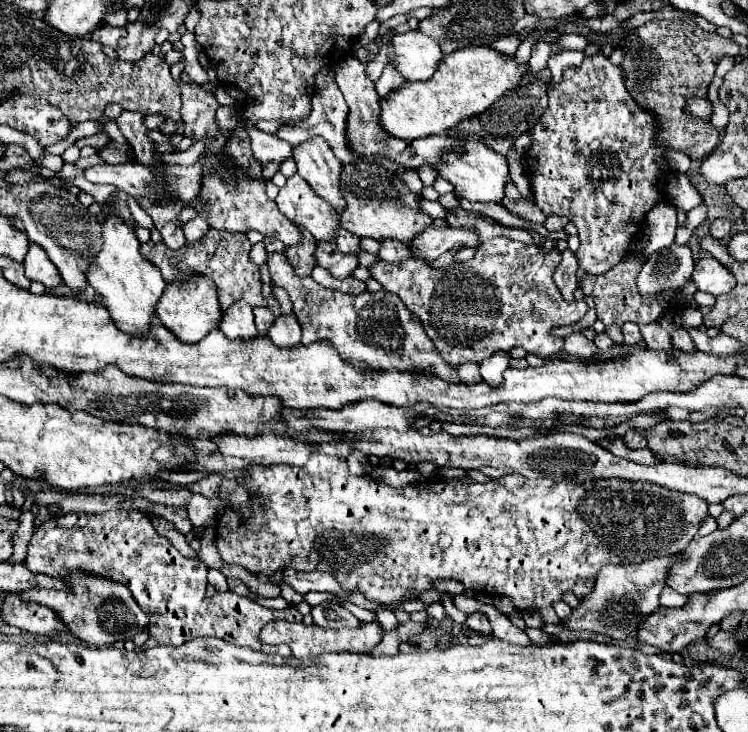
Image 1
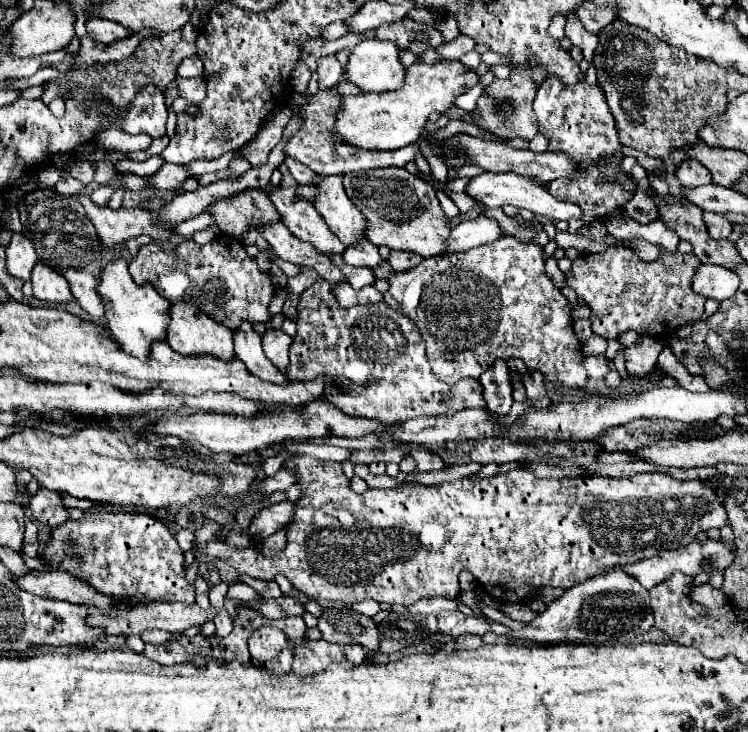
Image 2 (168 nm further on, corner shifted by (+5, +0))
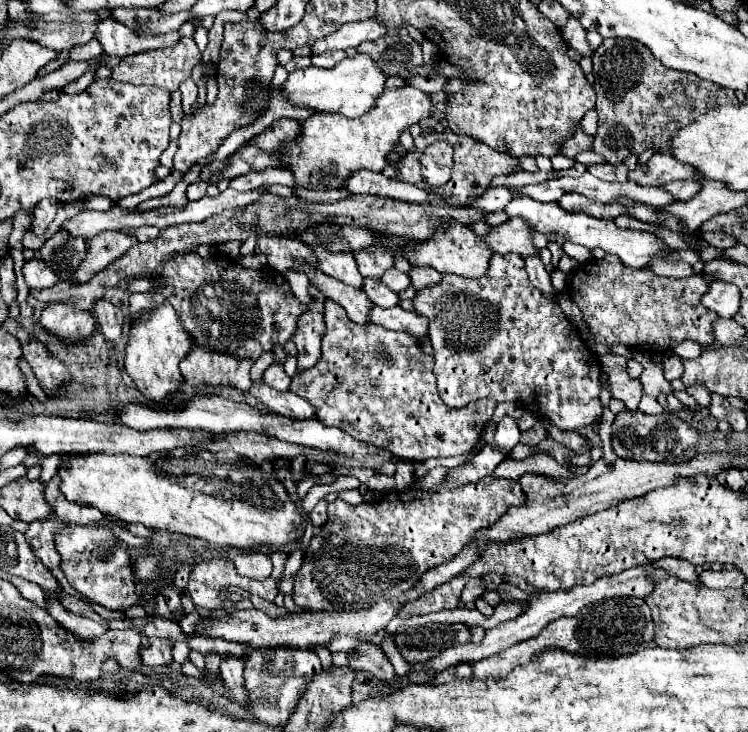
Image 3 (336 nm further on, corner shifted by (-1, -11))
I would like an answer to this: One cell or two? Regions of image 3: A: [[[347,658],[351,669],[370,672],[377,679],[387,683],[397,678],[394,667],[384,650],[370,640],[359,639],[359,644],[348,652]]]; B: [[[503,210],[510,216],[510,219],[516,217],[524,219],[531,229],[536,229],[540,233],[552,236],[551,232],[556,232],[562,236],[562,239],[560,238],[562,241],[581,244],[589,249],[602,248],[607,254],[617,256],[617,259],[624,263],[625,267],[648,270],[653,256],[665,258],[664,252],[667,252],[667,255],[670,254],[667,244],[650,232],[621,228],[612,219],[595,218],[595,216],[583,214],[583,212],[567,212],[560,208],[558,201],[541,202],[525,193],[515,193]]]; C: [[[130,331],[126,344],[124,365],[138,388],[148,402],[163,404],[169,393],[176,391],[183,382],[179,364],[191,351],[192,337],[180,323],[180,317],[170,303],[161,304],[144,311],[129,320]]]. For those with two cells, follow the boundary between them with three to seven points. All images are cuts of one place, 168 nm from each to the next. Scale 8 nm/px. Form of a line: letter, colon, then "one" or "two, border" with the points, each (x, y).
A: one
B: one
C: one

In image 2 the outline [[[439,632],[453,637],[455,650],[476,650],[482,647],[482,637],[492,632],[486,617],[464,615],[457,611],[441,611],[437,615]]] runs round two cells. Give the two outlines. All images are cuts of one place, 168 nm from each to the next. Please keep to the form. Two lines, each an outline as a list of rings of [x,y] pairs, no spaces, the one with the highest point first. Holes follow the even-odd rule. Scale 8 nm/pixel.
[[[441,611],[437,615],[439,632],[444,635],[453,637],[455,640],[457,637],[464,635],[478,635],[479,637],[486,636],[487,633],[492,632],[486,617],[482,615],[479,617],[464,615],[457,611]]]
[[[464,635],[455,639],[455,650],[476,650],[482,647],[482,644],[478,635]]]

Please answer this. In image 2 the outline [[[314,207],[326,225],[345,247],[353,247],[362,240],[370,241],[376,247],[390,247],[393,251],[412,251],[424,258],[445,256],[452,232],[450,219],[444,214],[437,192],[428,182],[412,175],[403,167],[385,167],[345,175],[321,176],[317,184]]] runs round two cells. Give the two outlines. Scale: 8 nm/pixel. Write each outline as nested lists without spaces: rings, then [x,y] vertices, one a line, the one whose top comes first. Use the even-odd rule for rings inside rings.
[[[385,167],[343,175],[344,192],[350,201],[364,215],[368,222],[366,229],[367,241],[376,247],[390,247],[393,251],[412,251],[424,258],[445,256],[448,253],[448,242],[452,232],[450,219],[444,214],[437,192],[428,182],[412,175],[403,167]]]
[[[343,175],[321,176],[314,186],[318,189],[314,207],[338,240],[345,247],[367,240],[368,222],[344,192]]]

